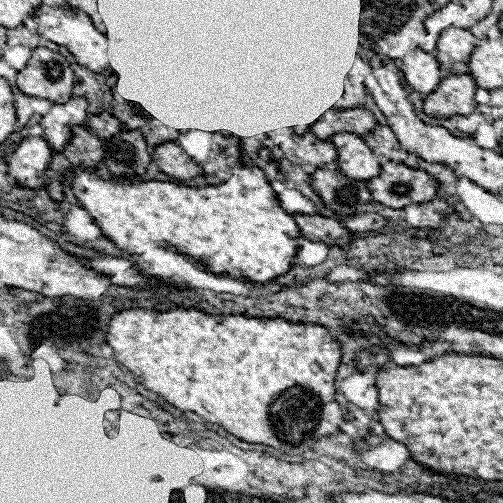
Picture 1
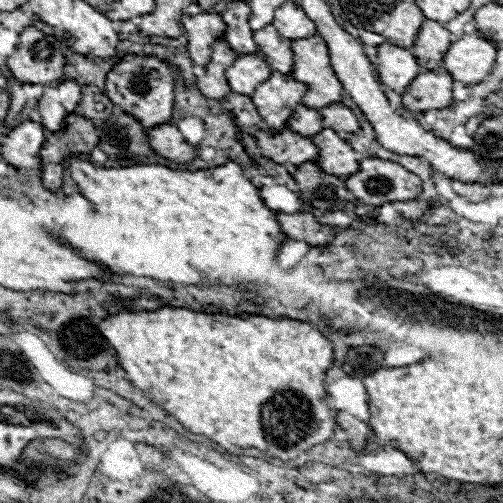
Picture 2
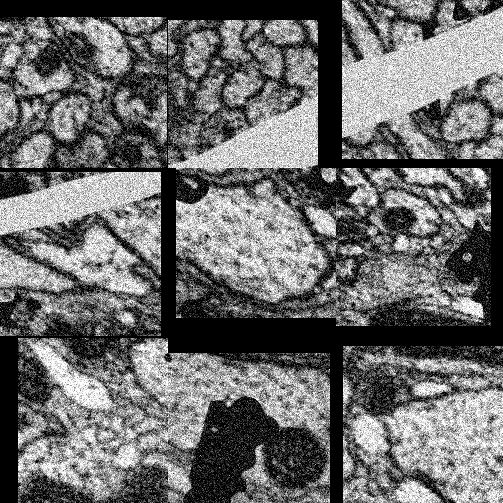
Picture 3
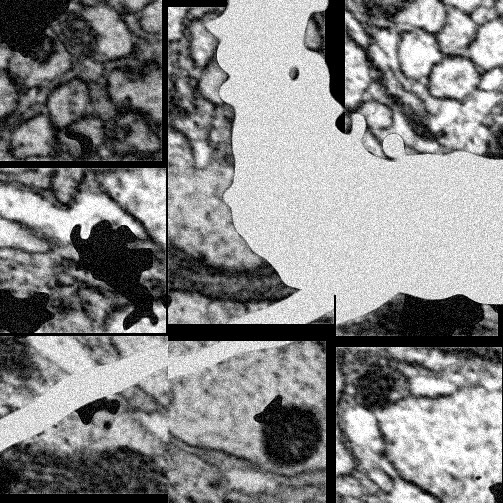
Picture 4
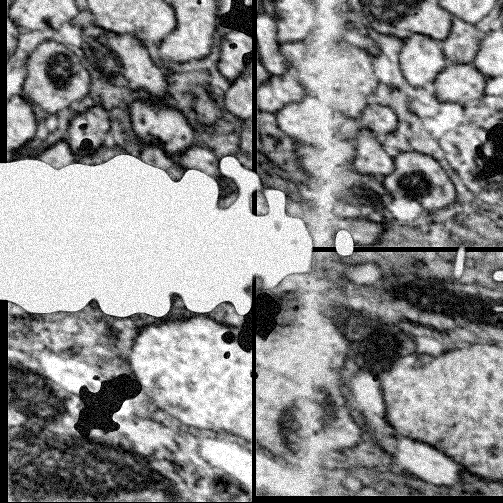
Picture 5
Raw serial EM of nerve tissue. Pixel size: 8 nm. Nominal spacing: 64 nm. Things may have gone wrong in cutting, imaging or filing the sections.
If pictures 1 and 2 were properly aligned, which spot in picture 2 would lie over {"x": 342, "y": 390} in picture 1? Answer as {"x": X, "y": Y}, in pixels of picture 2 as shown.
{"x": 329, "y": 392}

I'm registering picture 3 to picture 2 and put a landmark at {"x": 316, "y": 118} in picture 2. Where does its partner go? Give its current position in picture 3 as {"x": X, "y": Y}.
{"x": 352, "y": 151}

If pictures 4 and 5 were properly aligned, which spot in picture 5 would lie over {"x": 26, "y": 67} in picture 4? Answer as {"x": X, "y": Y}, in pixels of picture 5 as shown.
{"x": 44, "y": 89}

